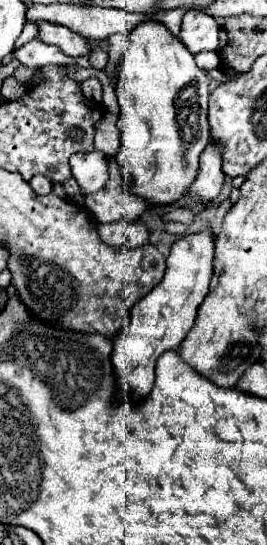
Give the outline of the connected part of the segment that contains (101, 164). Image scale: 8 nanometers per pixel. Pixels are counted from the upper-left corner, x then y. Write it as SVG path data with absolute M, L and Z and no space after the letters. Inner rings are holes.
M100 150L76 152L70 156L72 176L78 180L84 194L104 188L104 184L108 182L108 164L108 156Z

